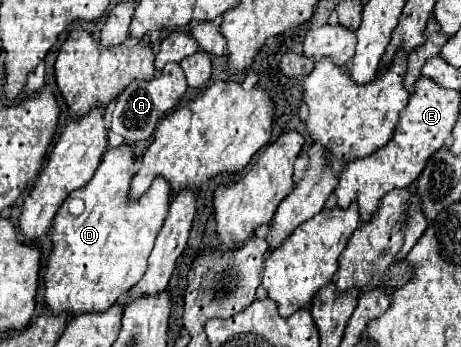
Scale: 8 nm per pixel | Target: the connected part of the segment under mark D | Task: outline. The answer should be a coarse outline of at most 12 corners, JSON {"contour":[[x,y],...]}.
{"contour":[[130,145],[52,223],[44,303],[104,313],[134,287],[170,207],[128,199]]}

